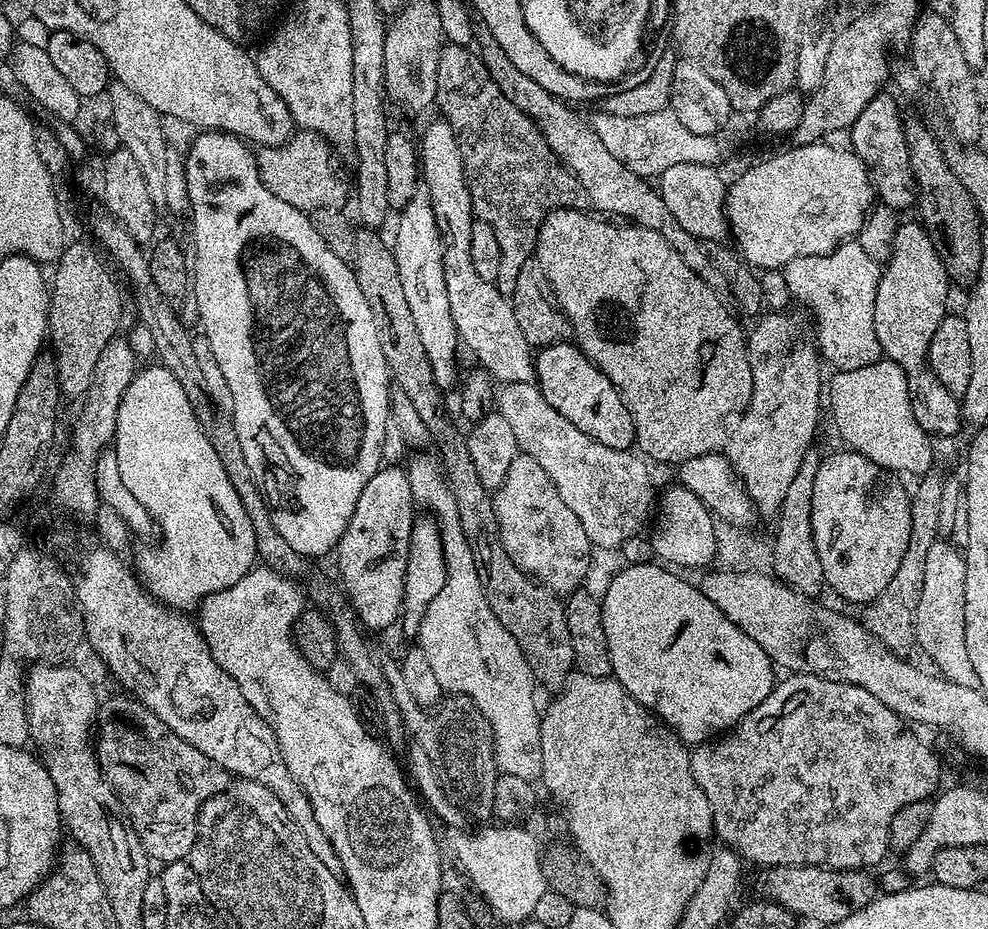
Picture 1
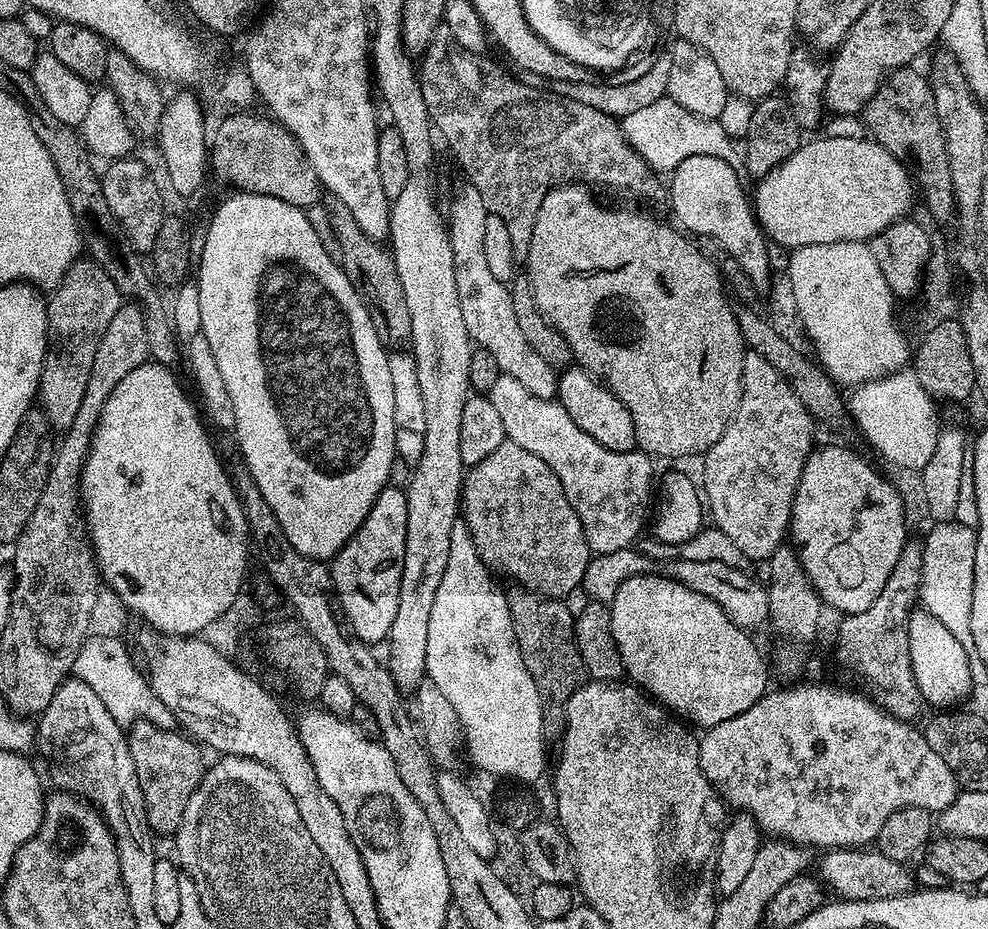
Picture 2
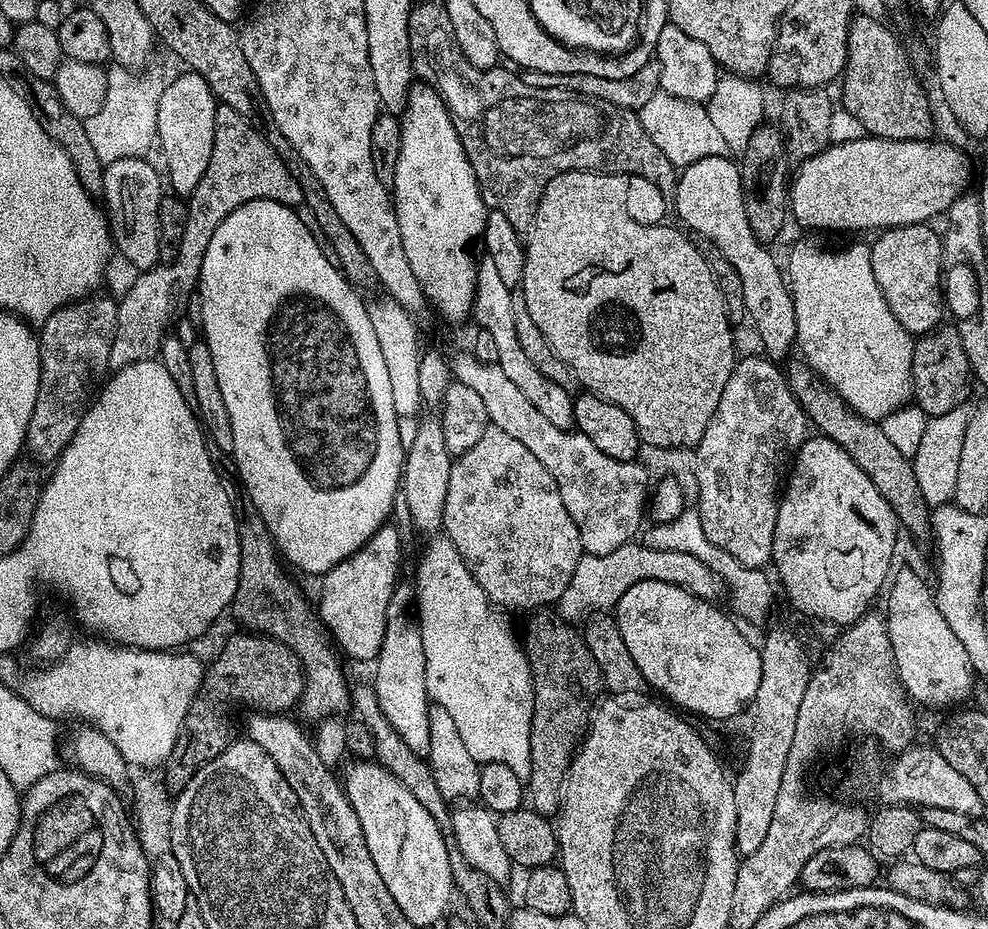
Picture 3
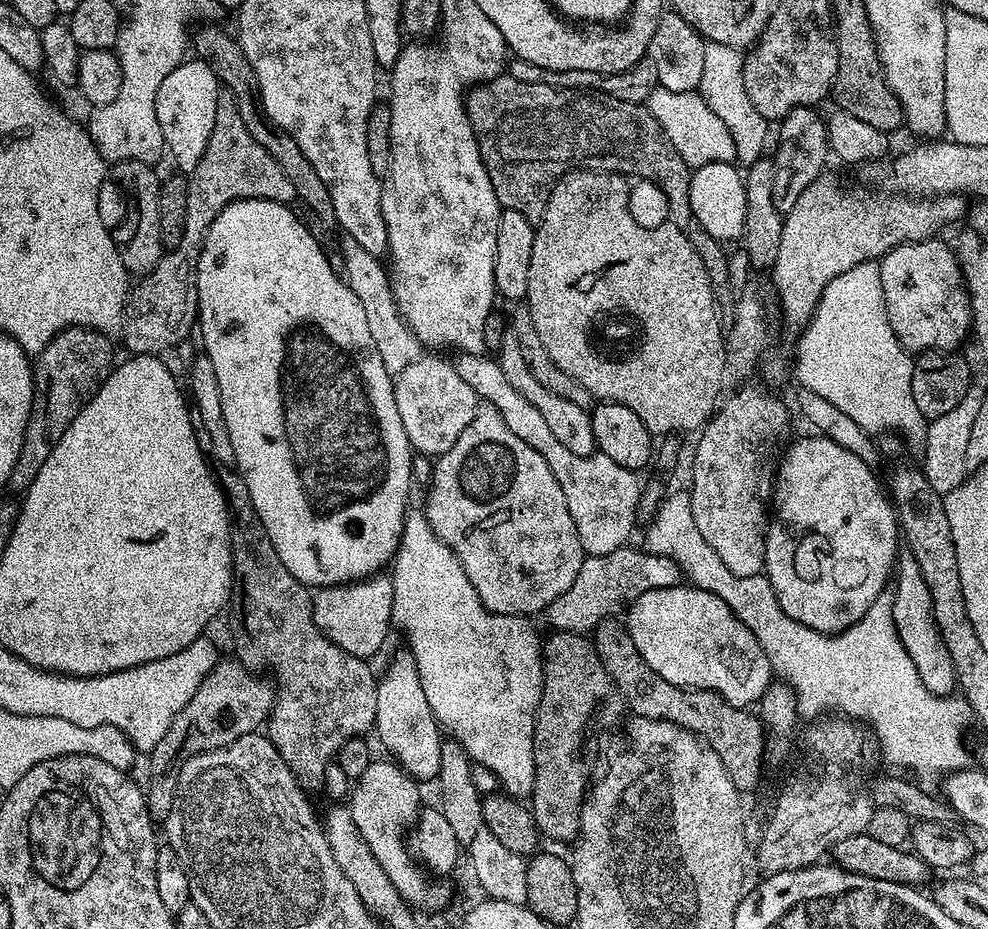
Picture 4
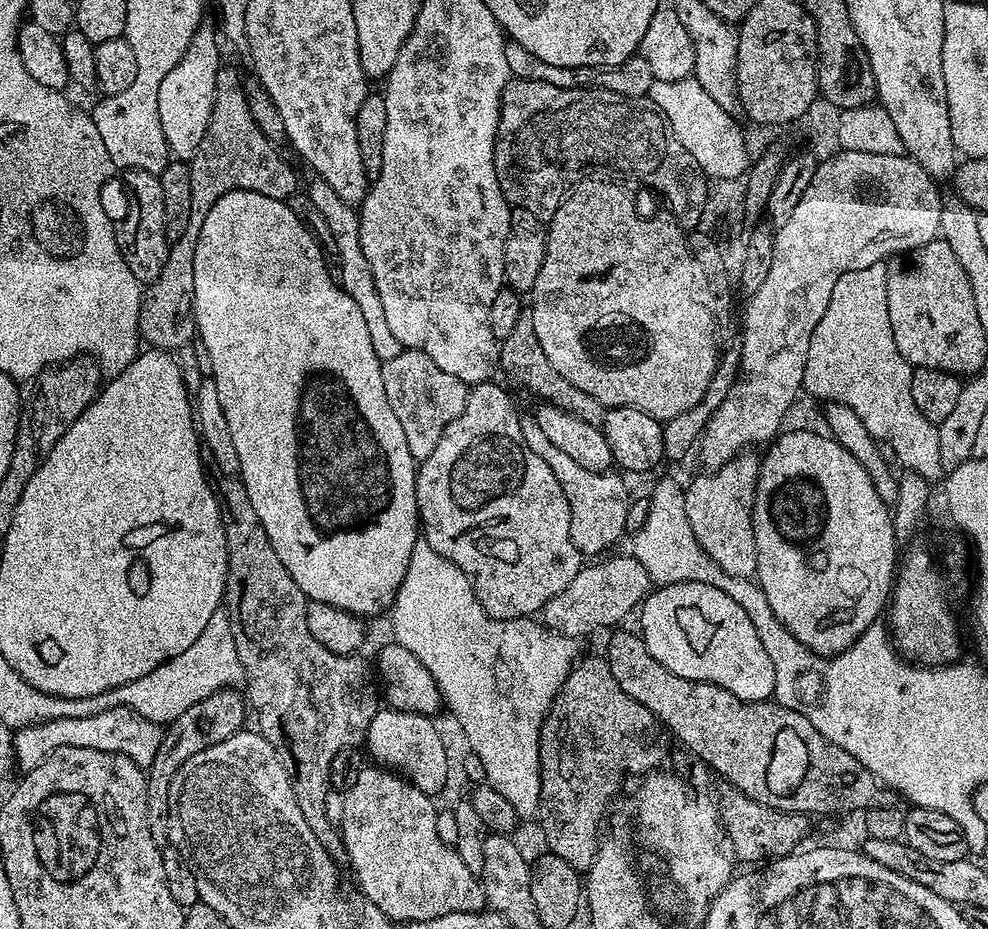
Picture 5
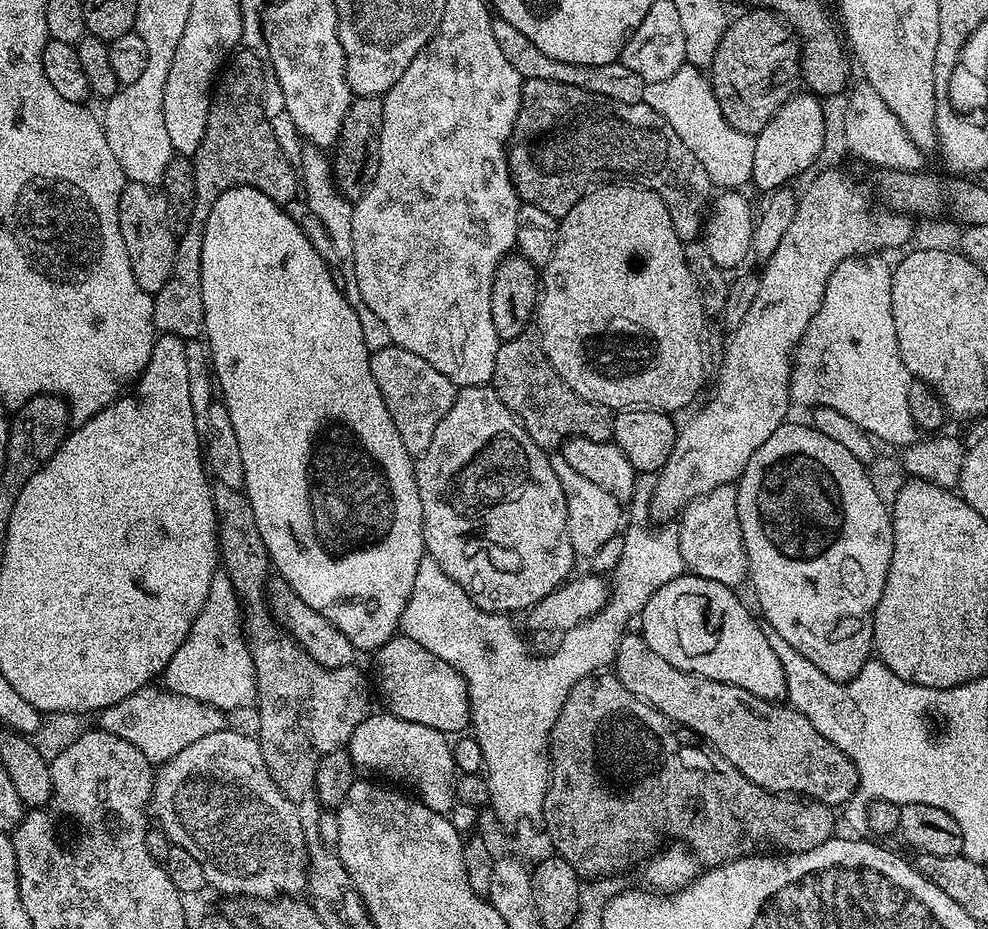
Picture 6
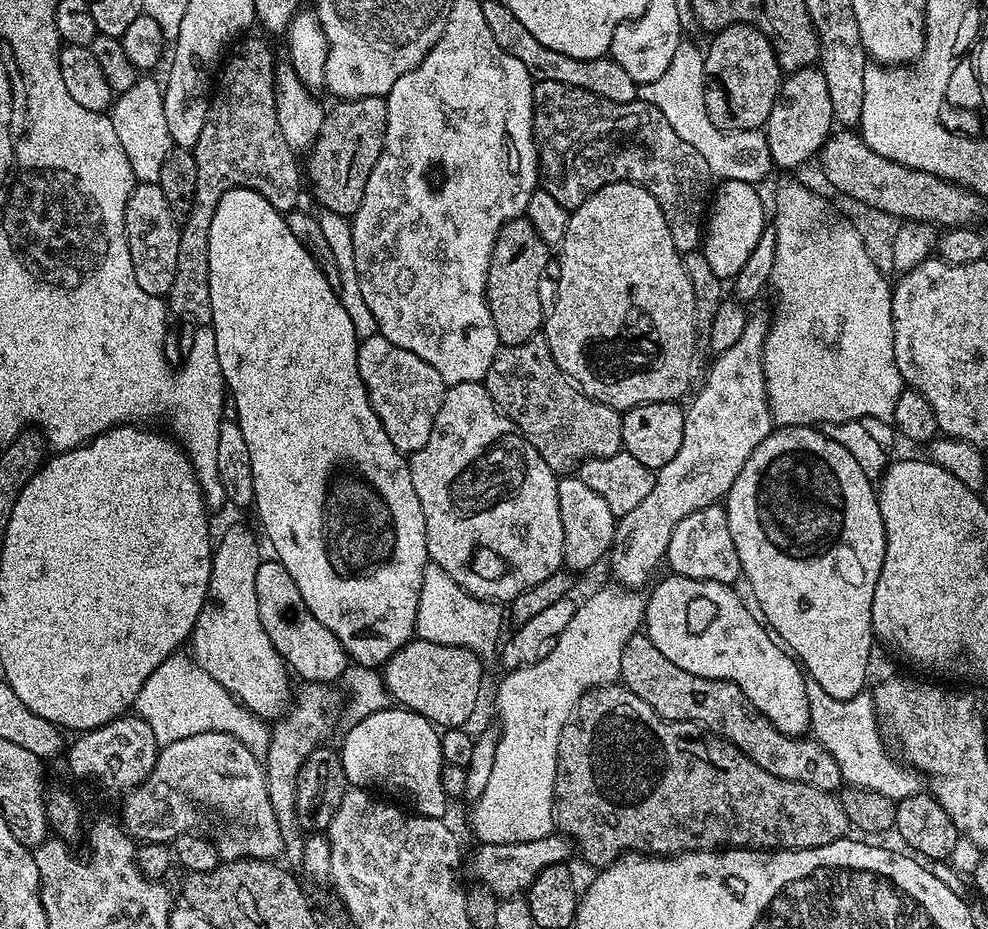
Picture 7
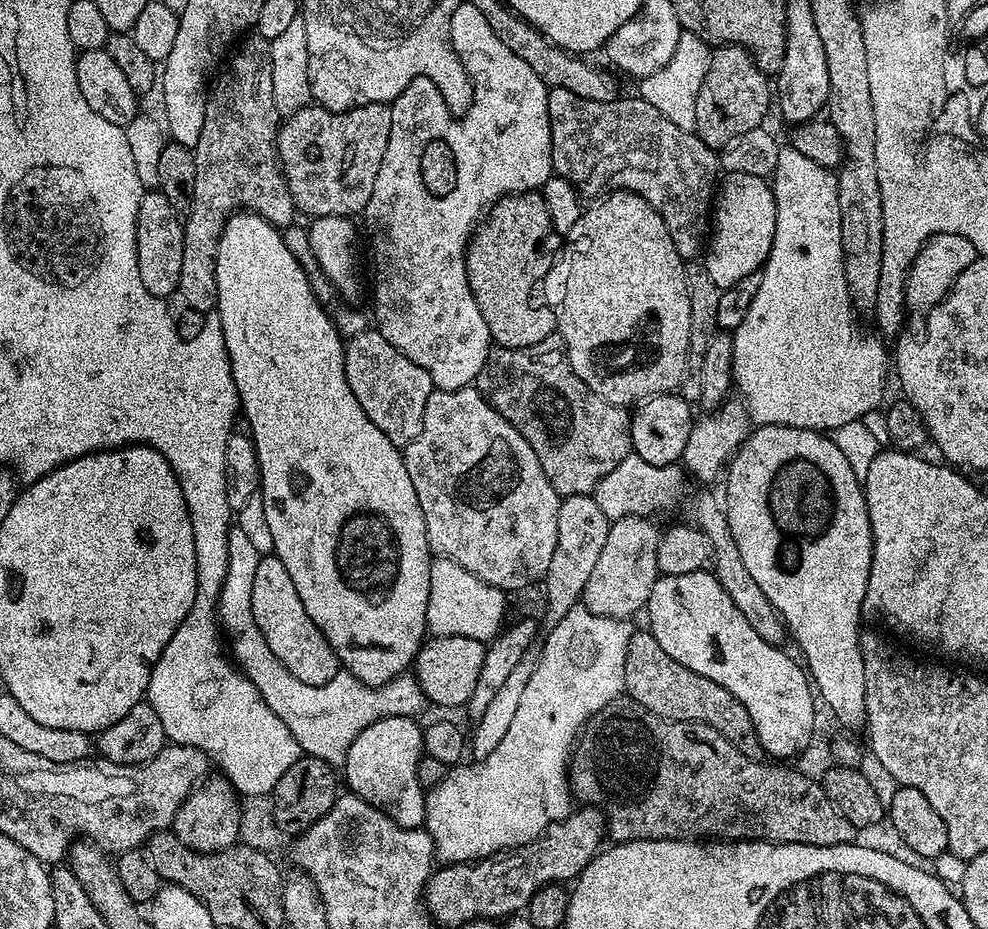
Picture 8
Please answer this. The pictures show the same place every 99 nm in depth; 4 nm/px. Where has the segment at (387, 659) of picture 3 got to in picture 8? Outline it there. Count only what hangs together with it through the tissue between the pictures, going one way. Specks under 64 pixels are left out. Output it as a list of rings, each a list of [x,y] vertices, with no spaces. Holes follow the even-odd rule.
[[[395,716],[394,718],[382,718],[378,722],[374,722],[374,726],[366,726],[366,730],[362,730],[362,734],[358,734],[358,738],[354,740],[354,746],[350,746],[350,750],[346,754],[346,762],[342,765],[342,780],[348,783],[347,791],[353,796],[362,798],[366,802],[370,802],[370,806],[374,806],[378,810],[382,810],[382,814],[386,814],[394,822],[398,822],[400,828],[424,828],[424,819],[426,818],[426,802],[428,801],[426,790],[421,786],[418,780],[418,764],[421,756],[425,755],[424,750],[424,734],[421,725],[416,725],[417,721],[410,716]]]

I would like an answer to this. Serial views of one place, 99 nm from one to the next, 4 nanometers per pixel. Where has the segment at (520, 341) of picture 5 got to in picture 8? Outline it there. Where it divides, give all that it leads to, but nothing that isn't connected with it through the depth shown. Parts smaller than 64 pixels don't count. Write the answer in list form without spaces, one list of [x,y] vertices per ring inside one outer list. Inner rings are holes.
[[[555,335],[547,336],[542,342],[525,348],[493,347],[492,351],[488,353],[482,370],[476,375],[474,387],[483,394],[486,402],[490,402],[490,406],[494,410],[498,410],[498,414],[502,414],[502,418],[506,418],[506,422],[510,422],[510,426],[514,426],[514,430],[518,430],[518,434],[522,434],[522,438],[526,438],[526,442],[530,442],[534,454],[538,454],[538,462],[542,462],[542,470],[546,470],[546,478],[550,478],[550,486],[554,486],[554,490],[561,498],[587,496],[595,493],[598,481],[606,478],[606,474],[610,474],[610,470],[614,470],[614,466],[618,466],[618,462],[622,462],[622,458],[626,458],[632,452],[632,435],[630,434],[632,418],[629,409],[619,404],[606,402],[598,394],[594,394],[594,390],[590,390],[590,386],[586,386],[586,382],[582,382],[582,378],[578,378],[578,374],[574,374],[561,341]]]

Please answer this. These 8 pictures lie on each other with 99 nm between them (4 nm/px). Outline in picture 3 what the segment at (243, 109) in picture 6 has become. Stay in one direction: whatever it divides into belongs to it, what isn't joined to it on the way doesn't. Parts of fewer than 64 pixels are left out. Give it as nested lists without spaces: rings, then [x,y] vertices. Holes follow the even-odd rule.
[[[217,103],[214,114],[214,151],[210,153],[210,162],[206,166],[206,174],[202,174],[202,182],[194,186],[191,196],[187,197],[188,213],[186,214],[186,231],[182,234],[182,242],[178,246],[178,258],[161,262],[154,268],[141,271],[140,276],[124,292],[124,297],[119,297],[116,306],[116,329],[110,346],[109,369],[115,370],[126,366],[130,362],[151,360],[160,351],[160,343],[169,335],[176,315],[184,308],[188,299],[193,299],[200,283],[200,267],[206,246],[218,230],[218,226],[238,206],[249,204],[255,200],[269,200],[285,204],[287,208],[295,209],[303,205],[302,186],[294,174],[286,166],[286,162],[270,146],[270,142],[257,128],[252,127],[243,120],[230,106]]]

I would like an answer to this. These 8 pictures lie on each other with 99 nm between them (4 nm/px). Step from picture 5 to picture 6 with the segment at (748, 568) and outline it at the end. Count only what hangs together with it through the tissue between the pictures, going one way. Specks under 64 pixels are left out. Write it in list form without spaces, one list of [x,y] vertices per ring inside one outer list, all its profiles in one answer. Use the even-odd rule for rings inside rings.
[[[723,484],[718,486],[718,490],[710,490],[710,494],[694,498],[694,502],[680,513],[676,533],[682,562],[691,575],[710,578],[710,582],[722,582],[733,590],[739,589],[739,584],[748,580],[746,546],[742,542],[738,498],[733,485]]]

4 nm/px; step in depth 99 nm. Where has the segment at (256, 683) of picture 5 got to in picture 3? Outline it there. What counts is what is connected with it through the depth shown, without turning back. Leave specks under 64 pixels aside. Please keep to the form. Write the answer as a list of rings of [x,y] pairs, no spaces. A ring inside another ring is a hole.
[[[231,458],[220,459],[215,461],[216,471],[220,474],[226,494],[230,494],[230,502],[234,506],[238,522],[240,573],[234,613],[244,623],[241,625],[247,631],[261,636],[273,636],[299,658],[304,667],[304,693],[298,712],[313,722],[322,721],[328,716],[340,716],[344,711],[347,713],[352,703],[352,690],[350,679],[348,680],[343,666],[340,665],[341,653],[330,639],[328,629],[321,622],[317,609],[308,605],[308,600],[300,593],[299,586],[284,573],[285,565],[277,553],[270,530],[236,473],[236,461]]]

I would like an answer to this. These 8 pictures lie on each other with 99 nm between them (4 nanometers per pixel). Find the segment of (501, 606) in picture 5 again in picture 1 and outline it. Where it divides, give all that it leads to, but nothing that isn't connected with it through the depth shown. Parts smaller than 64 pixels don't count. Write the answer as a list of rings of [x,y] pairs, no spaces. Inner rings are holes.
[[[516,455],[502,486],[495,489],[492,505],[498,518],[500,541],[514,566],[557,594],[571,594],[583,585],[580,583],[594,555],[592,543],[586,538],[586,530],[582,530],[582,522],[562,502],[562,494],[550,482],[550,474],[534,458]]]

